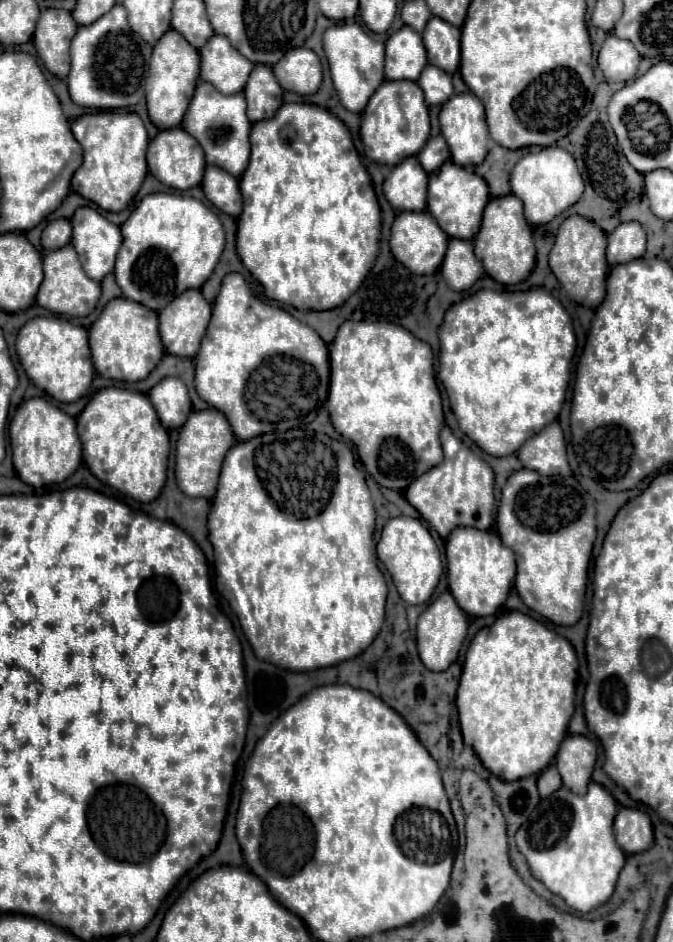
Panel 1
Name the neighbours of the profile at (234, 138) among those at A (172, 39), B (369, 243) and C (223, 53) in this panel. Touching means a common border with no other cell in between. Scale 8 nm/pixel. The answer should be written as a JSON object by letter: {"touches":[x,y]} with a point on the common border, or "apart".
{"A":{"touches":[189,103]},"B":{"touches":[249,151]},"C":{"touches":[217,89]}}

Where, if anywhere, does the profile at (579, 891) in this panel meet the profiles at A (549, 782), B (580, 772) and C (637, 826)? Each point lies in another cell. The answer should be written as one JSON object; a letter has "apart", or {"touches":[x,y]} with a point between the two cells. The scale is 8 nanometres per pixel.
{"A":{"touches":[551,793]},"B":{"touches":[574,791]},"C":{"touches":[614,834]}}

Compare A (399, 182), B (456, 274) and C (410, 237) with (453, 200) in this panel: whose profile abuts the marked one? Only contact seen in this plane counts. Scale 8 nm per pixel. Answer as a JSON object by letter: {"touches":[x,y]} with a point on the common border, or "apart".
{"A":{"touches":[427,191]},"B":{"touches":[461,238]},"C":{"touches":[437,223]}}

